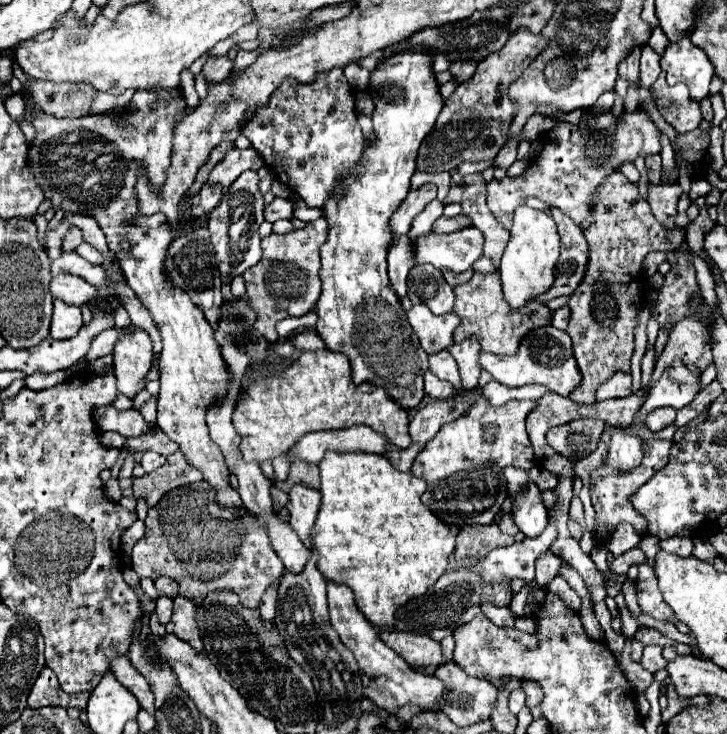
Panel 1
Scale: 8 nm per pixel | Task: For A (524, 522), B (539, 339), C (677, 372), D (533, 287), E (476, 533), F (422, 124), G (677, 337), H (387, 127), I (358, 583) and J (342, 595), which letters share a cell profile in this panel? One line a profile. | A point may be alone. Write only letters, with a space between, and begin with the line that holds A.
A
B
C
D
E
F H
G
I
J

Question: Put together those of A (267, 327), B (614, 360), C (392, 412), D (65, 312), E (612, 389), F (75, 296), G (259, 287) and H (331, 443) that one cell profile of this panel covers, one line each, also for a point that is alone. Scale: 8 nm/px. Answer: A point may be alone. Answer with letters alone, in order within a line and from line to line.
A G
B
C
D
E
F
H

